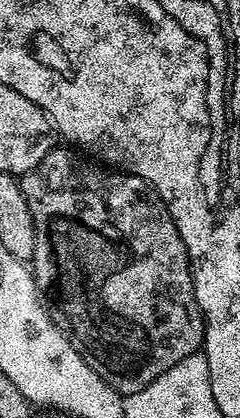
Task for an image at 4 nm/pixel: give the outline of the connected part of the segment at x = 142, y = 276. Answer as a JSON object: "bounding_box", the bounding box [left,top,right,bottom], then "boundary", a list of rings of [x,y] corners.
{"bounding_box":[19,147,204,395],"boundary":[[[54,147],[46,155],[46,159],[42,159],[42,163],[38,163],[36,169],[19,178],[20,189],[24,192],[24,198],[30,207],[36,227],[36,251],[30,262],[32,276],[36,278],[36,288],[40,290],[46,298],[47,304],[55,310],[58,317],[58,312],[60,312],[59,320],[66,326],[72,344],[84,357],[85,363],[122,395],[142,391],[142,387],[154,383],[154,379],[158,379],[158,375],[170,371],[170,367],[174,367],[174,363],[182,363],[182,359],[201,352],[204,343],[204,314],[200,312],[194,295],[192,266],[188,260],[188,249],[184,245],[182,235],[178,231],[170,211],[152,186],[147,185],[144,180],[132,173],[105,167],[71,148],[68,149]]]}

